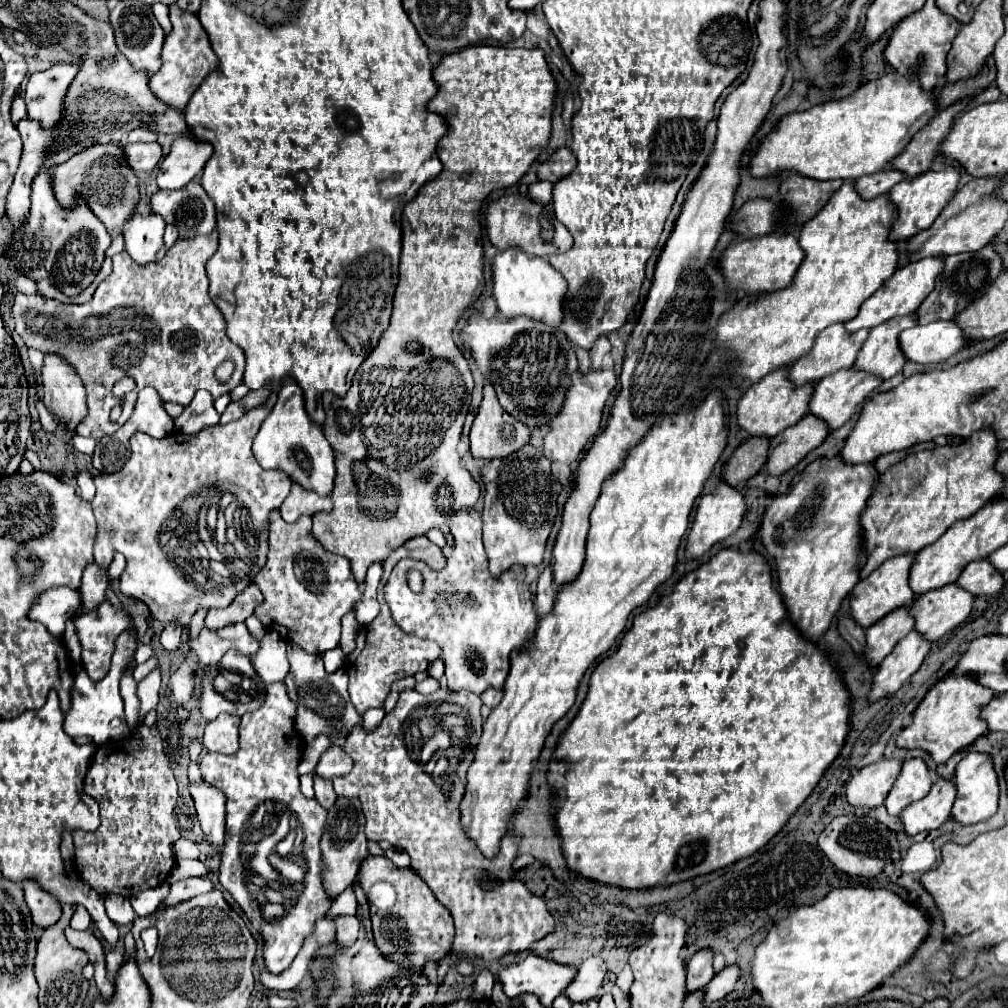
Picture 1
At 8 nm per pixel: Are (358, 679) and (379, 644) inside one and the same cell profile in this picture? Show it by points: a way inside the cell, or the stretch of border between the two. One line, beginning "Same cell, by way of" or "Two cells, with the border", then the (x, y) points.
Same cell, by way of (371, 665)

